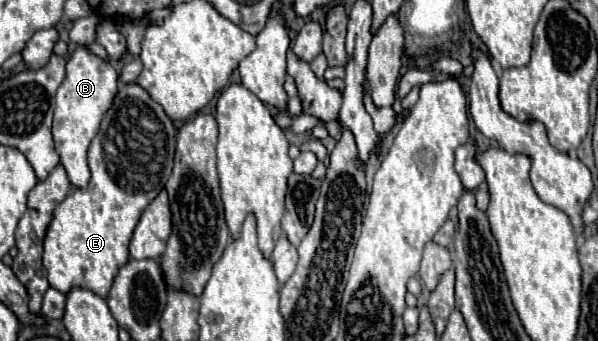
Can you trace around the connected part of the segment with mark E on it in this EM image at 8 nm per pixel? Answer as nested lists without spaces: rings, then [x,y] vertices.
[[[123,84],[119,88],[119,94],[115,96],[115,102],[111,106],[111,110],[105,114],[101,128],[97,132],[97,136],[93,138],[91,146],[89,146],[89,168],[91,168],[91,180],[89,186],[85,190],[81,188],[73,188],[73,192],[55,208],[53,214],[53,222],[47,228],[47,236],[45,236],[45,252],[43,252],[43,264],[47,268],[47,280],[51,284],[51,288],[59,290],[61,294],[69,294],[73,288],[85,288],[95,292],[101,298],[107,298],[109,290],[111,290],[111,282],[115,280],[115,274],[119,272],[119,266],[125,266],[129,262],[129,242],[131,242],[131,234],[141,218],[141,212],[147,208],[147,202],[151,202],[151,198],[155,198],[155,194],[159,194],[159,190],[163,190],[171,170],[173,170],[173,154],[175,154],[175,126],[169,120],[169,116],[163,112],[163,108],[151,100],[151,96],[139,86],[139,84]]]

